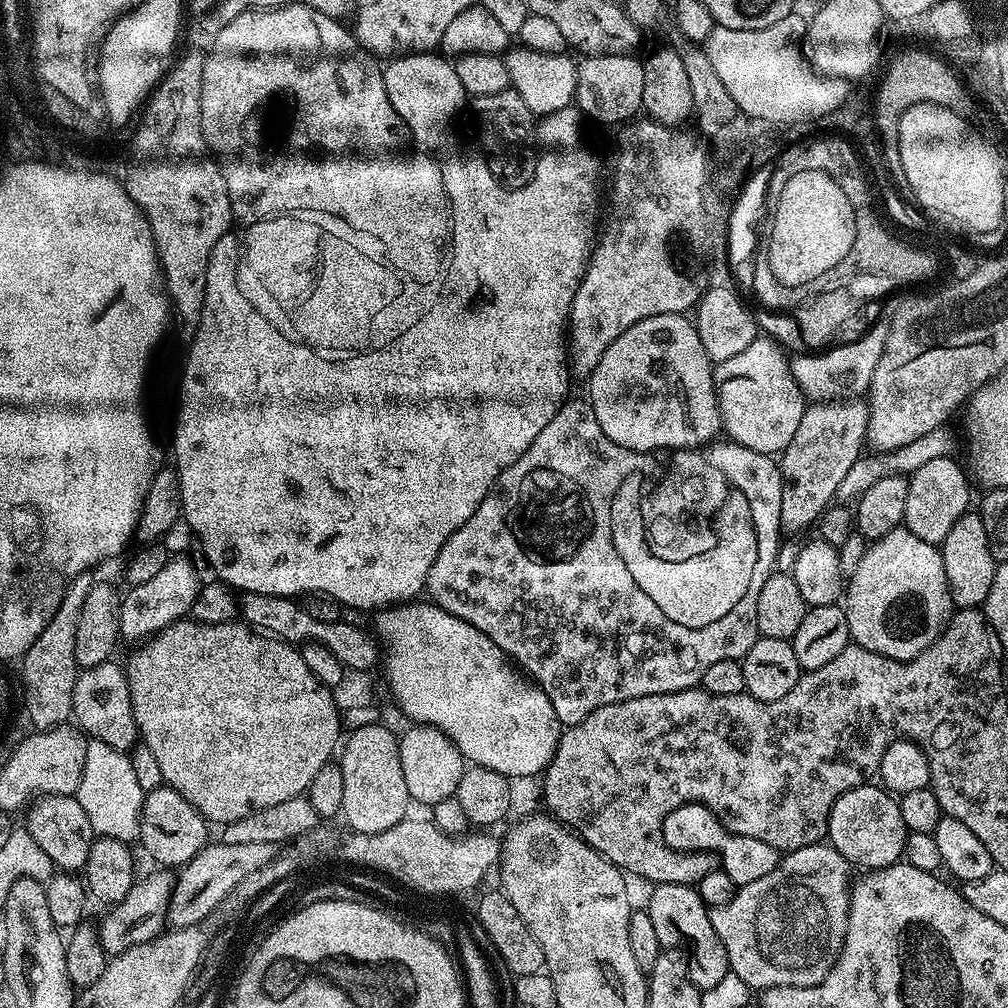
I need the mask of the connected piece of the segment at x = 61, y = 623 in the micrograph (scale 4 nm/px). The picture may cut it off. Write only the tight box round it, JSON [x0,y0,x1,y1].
[22,574,93,729]

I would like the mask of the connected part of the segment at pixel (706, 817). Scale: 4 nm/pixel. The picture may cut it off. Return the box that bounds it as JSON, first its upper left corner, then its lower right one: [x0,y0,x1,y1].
[678,804,782,885]

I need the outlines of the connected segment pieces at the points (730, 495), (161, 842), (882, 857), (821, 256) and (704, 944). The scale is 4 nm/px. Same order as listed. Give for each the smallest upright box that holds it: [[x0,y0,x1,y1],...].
[[426,398,784,726],[139,786,209,866],[826,782,908,870],[766,173,852,286],[646,884,730,990]]

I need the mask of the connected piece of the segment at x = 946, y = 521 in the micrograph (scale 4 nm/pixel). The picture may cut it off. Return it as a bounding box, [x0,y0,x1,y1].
[903,454,973,546]

